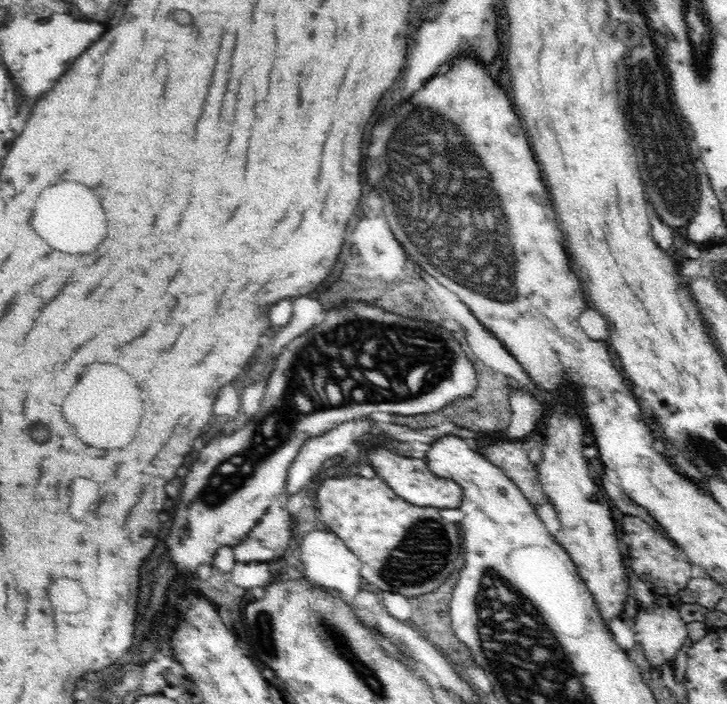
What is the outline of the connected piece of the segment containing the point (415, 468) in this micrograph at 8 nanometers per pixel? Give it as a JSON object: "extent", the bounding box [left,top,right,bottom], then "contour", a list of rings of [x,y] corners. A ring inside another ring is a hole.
{"extent":[376,456,463,509],"contour":[[[392,456],[390,460],[376,466],[380,478],[384,478],[387,485],[404,500],[414,502],[418,506],[430,506],[437,509],[459,508],[460,499],[463,497],[463,490],[459,484],[452,479],[440,477],[427,468],[427,464],[413,457]]]}

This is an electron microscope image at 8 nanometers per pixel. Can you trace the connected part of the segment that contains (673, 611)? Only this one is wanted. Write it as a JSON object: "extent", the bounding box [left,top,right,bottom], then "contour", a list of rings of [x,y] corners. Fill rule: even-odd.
{"extent":[632,596,688,668],"contour":[[[665,596],[655,598],[654,610],[639,609],[632,629],[638,636],[642,650],[652,668],[661,668],[662,664],[672,663],[676,650],[688,637],[688,630],[682,617],[678,615],[678,606],[674,606]]]}

